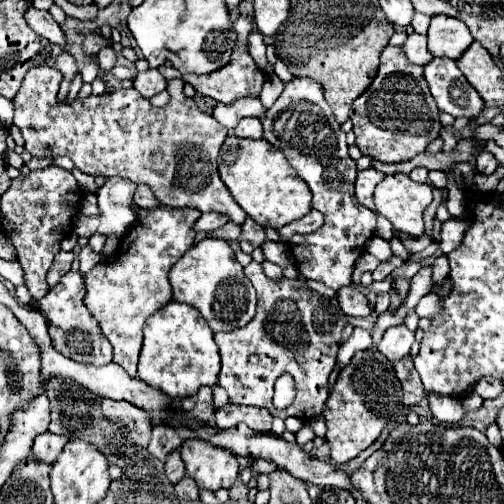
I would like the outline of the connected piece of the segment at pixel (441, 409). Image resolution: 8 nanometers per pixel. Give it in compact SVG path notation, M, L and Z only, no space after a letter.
M428 394L428 404L432 414L444 422L444 424L458 424L460 418L464 416L464 408L458 398L452 396L438 396L438 394Z

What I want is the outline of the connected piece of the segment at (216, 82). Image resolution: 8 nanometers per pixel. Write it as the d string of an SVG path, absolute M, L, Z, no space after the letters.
M238 18L234 22L234 32L236 32L236 50L232 52L232 60L216 70L216 72L210 72L210 74L204 74L204 76L184 76L182 80L192 84L196 88L196 92L204 94L204 96L210 96L214 98L216 102L232 102L232 100L238 100L238 98L244 98L244 96L260 96L260 88L264 84L264 74L262 70L256 66L256 62L252 60L250 52L248 52L248 34L250 34L250 20L248 18Z

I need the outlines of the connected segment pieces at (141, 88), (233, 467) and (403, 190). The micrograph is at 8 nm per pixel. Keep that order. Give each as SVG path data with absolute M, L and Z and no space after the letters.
M148 68L146 72L140 72L134 78L134 88L144 96L144 98L152 98L154 94L166 90L166 78L160 74L158 68Z
M186 438L180 454L186 464L186 476L196 480L202 490L216 492L218 488L232 488L238 476L238 460L232 452L214 448L206 440Z
M406 174L386 176L374 192L376 212L392 222L398 232L424 234L424 208L432 202L432 186L414 182Z

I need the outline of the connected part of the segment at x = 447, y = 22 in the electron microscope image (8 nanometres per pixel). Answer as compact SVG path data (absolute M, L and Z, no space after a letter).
M432 16L430 28L428 28L428 50L432 56L448 56L458 58L464 54L464 50L472 44L470 30L464 22L458 18L448 16Z

